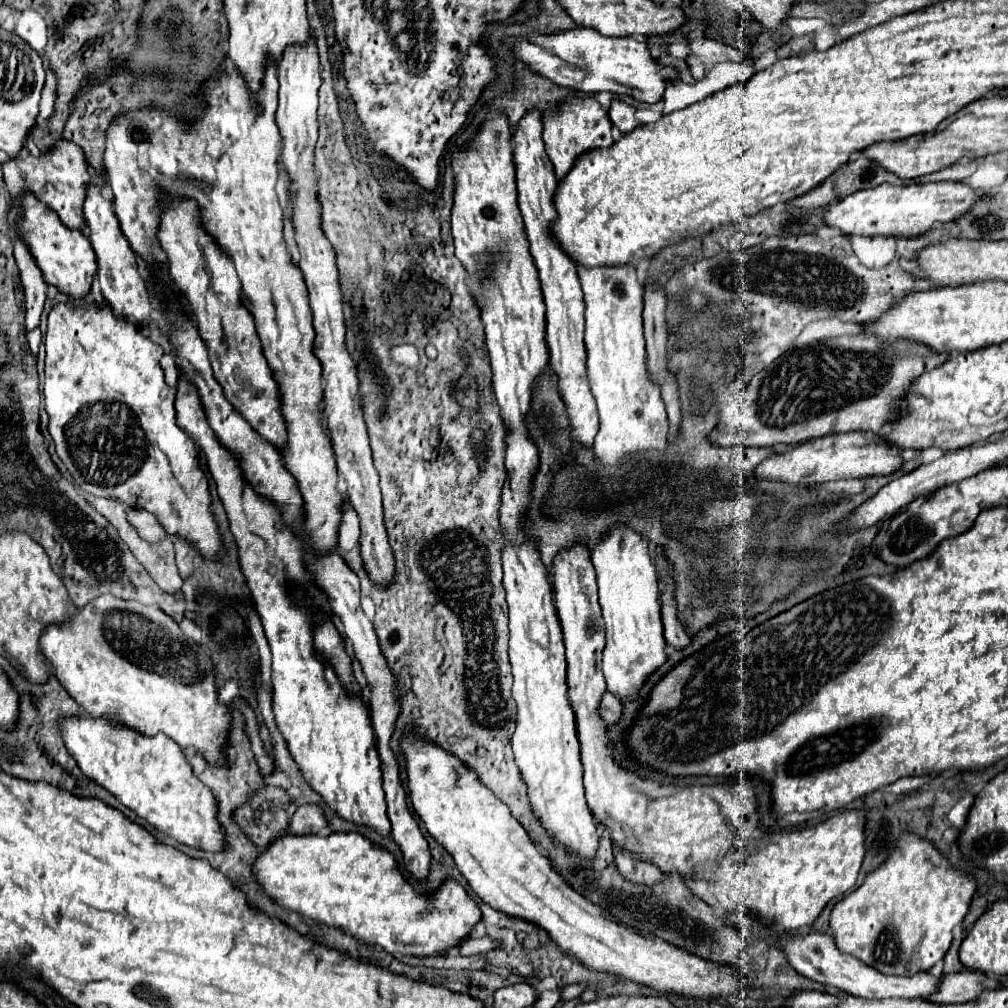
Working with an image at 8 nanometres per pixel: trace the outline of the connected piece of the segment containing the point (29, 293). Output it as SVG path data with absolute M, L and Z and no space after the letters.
M14 235L14 259L20 269L20 281L26 293L26 329L32 331L40 325L48 285L40 277L40 269L36 269L36 263L32 261L28 247L16 235Z

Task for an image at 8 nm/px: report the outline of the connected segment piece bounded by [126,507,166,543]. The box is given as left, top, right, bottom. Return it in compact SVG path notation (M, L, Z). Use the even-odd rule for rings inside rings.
M126 507L126 513L128 513L128 521L138 529L140 537L148 543L158 543L166 537L166 531L164 527L158 523L158 519L144 511L144 509L136 509L136 507Z

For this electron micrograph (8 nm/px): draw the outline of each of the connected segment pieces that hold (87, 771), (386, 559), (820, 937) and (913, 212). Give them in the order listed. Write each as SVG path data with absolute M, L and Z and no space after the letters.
M64 717L60 735L66 751L90 781L110 791L160 833L204 851L220 851L224 847L224 831L216 821L216 799L194 775L176 741L162 733L146 737L112 719L108 721L108 717Z
M308 33L306 43L288 45L278 61L278 111L276 123L280 127L280 135L284 137L282 161L290 177L294 179L294 229L296 229L296 243L300 249L298 267L304 275L310 307L314 313L314 353L322 363L322 381L324 381L324 413L330 421L332 429L332 443L336 453L338 471L346 477L348 485L348 499L350 505L356 509L360 517L360 553L366 565L368 575L378 585L388 585L394 577L394 557L388 543L384 517L382 517L382 497L380 497L380 477L374 467L372 449L366 433L366 423L362 419L360 409L360 395L358 395L358 377L356 377L356 363L348 353L346 343L346 325L342 313L342 293L338 283L338 267L332 245L324 237L320 229L320 207L316 197L316 173L314 173L314 145L318 139L318 89L320 89L320 59L314 33Z
M812 931L808 935L784 935L780 933L780 941L782 941L782 949L790 961L790 965L804 977L818 981L826 987L836 987L840 991L846 991L850 995L858 995L864 999L884 999L884 997L928 997L932 993L938 991L940 987L940 977L930 975L928 971L920 971L908 977L900 977L900 975L882 975L878 969L868 967L864 963L860 963L856 957L840 953L838 947L832 941L830 933L818 933Z
M954 181L944 183L910 183L910 185L878 185L874 189L860 189L842 201L830 203L824 209L824 221L830 227L840 229L846 235L890 235L890 237L912 237L920 235L936 221L950 223L960 213L968 211L980 195L964 185Z

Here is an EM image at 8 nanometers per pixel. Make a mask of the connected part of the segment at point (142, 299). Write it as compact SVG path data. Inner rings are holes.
M104 179L92 181L86 189L86 199L84 199L84 221L86 221L86 233L88 239L92 243L92 249L96 253L96 263L98 263L98 279L102 285L102 293L108 305L112 305L112 311L118 317L130 319L134 323L148 323L150 315L154 311L154 305L148 297L148 289L146 289L146 281L140 275L140 267L138 267L138 259L136 253L132 251L132 247L128 245L128 239L124 237L118 217L114 213L114 201L106 199L102 195L106 187Z

